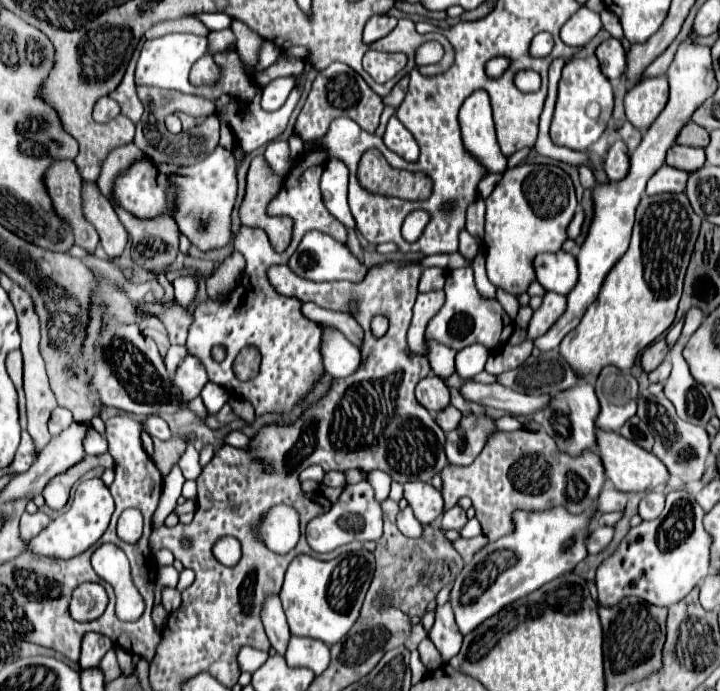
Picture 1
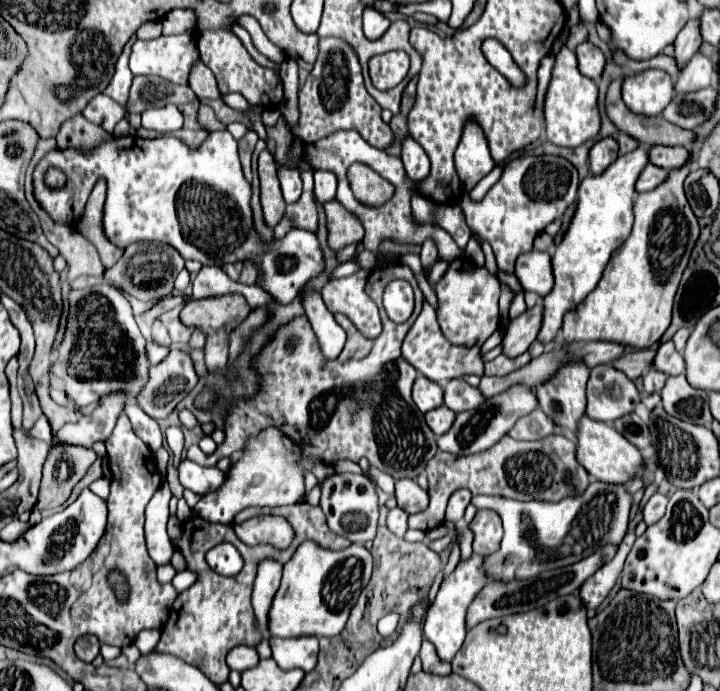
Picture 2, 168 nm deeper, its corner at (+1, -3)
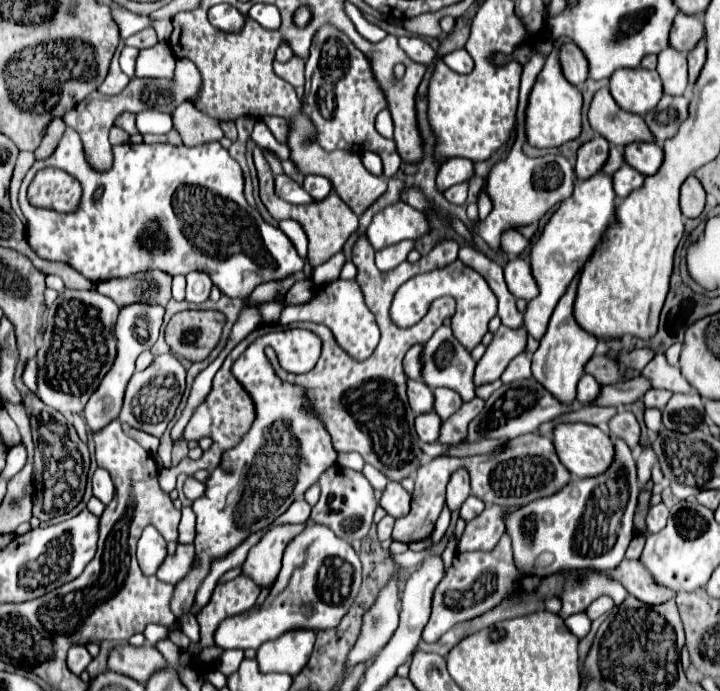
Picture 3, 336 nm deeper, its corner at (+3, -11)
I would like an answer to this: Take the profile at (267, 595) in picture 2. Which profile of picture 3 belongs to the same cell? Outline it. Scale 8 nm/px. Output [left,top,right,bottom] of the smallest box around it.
[241,524,305,590]

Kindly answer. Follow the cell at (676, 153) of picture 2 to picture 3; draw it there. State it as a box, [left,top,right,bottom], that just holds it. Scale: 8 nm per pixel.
[625,142,663,176]

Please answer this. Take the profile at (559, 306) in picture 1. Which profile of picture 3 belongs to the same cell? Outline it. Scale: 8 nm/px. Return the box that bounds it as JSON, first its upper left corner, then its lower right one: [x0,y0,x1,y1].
[475,326,527,384]

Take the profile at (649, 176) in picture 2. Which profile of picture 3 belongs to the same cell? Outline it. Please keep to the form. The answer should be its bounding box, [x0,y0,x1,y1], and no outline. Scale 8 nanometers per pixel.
[613,164,645,200]

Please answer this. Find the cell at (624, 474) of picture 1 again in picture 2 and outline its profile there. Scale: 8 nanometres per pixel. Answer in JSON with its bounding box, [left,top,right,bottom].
[575,416,643,484]

